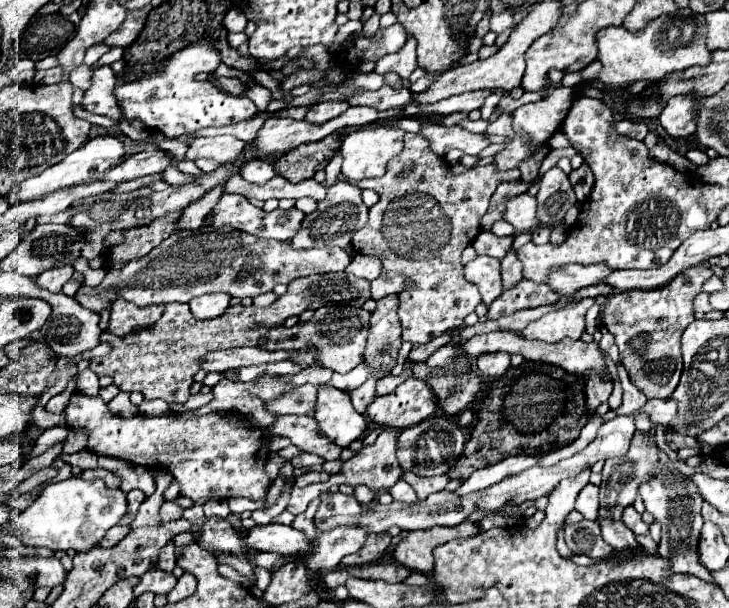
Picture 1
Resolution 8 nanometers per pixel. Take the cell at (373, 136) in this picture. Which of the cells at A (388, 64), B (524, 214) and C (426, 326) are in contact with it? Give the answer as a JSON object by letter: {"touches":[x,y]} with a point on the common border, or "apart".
{"A":"apart","B":"apart","C":{"touches":[370,177]}}

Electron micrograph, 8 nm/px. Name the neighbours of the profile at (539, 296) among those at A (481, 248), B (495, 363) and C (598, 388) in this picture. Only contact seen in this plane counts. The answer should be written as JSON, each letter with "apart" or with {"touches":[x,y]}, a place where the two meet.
{"A":"apart","B":"apart","C":"apart"}

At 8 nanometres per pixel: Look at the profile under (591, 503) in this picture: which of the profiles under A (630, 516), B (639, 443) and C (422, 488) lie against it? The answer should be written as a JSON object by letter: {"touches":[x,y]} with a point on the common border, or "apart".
{"A":"apart","B":{"touches":[598,504]},"C":"apart"}

